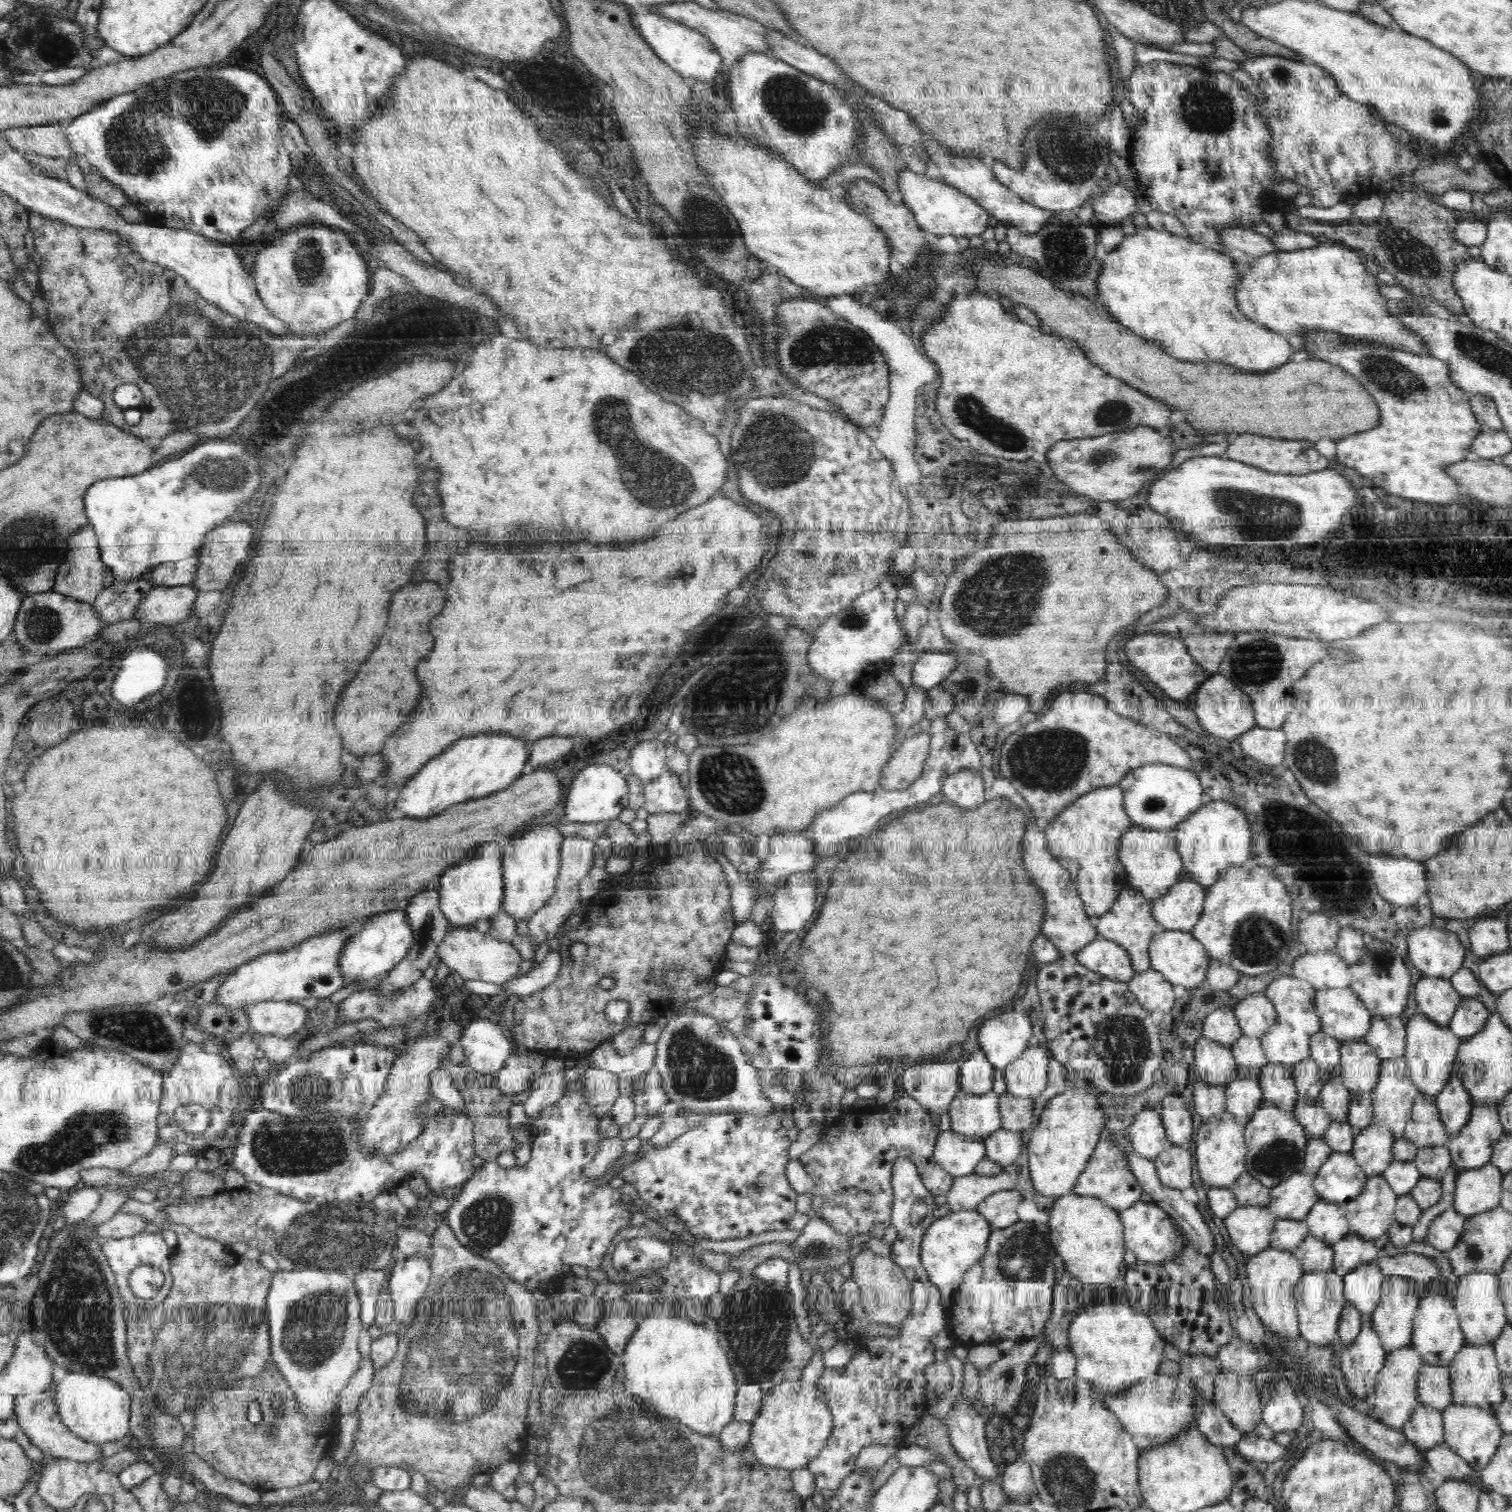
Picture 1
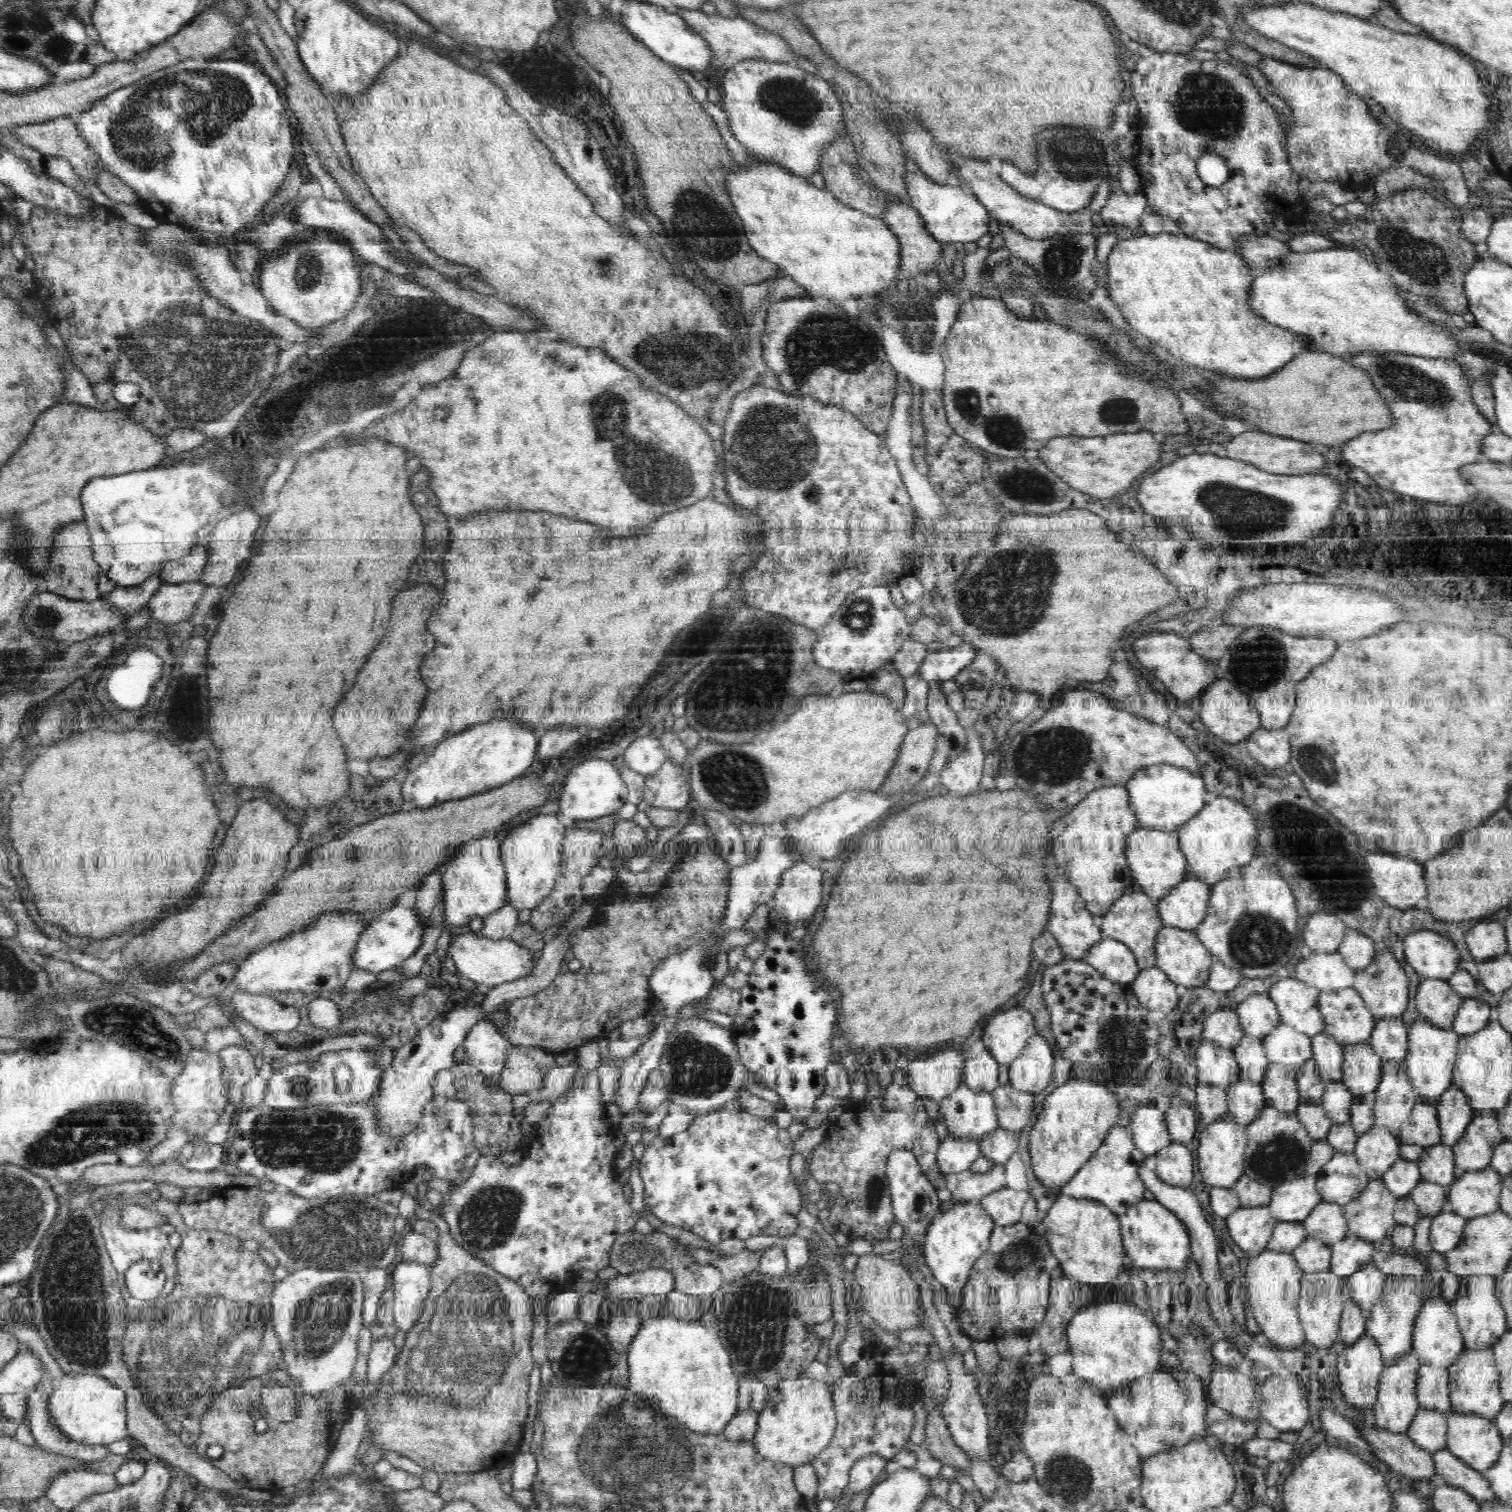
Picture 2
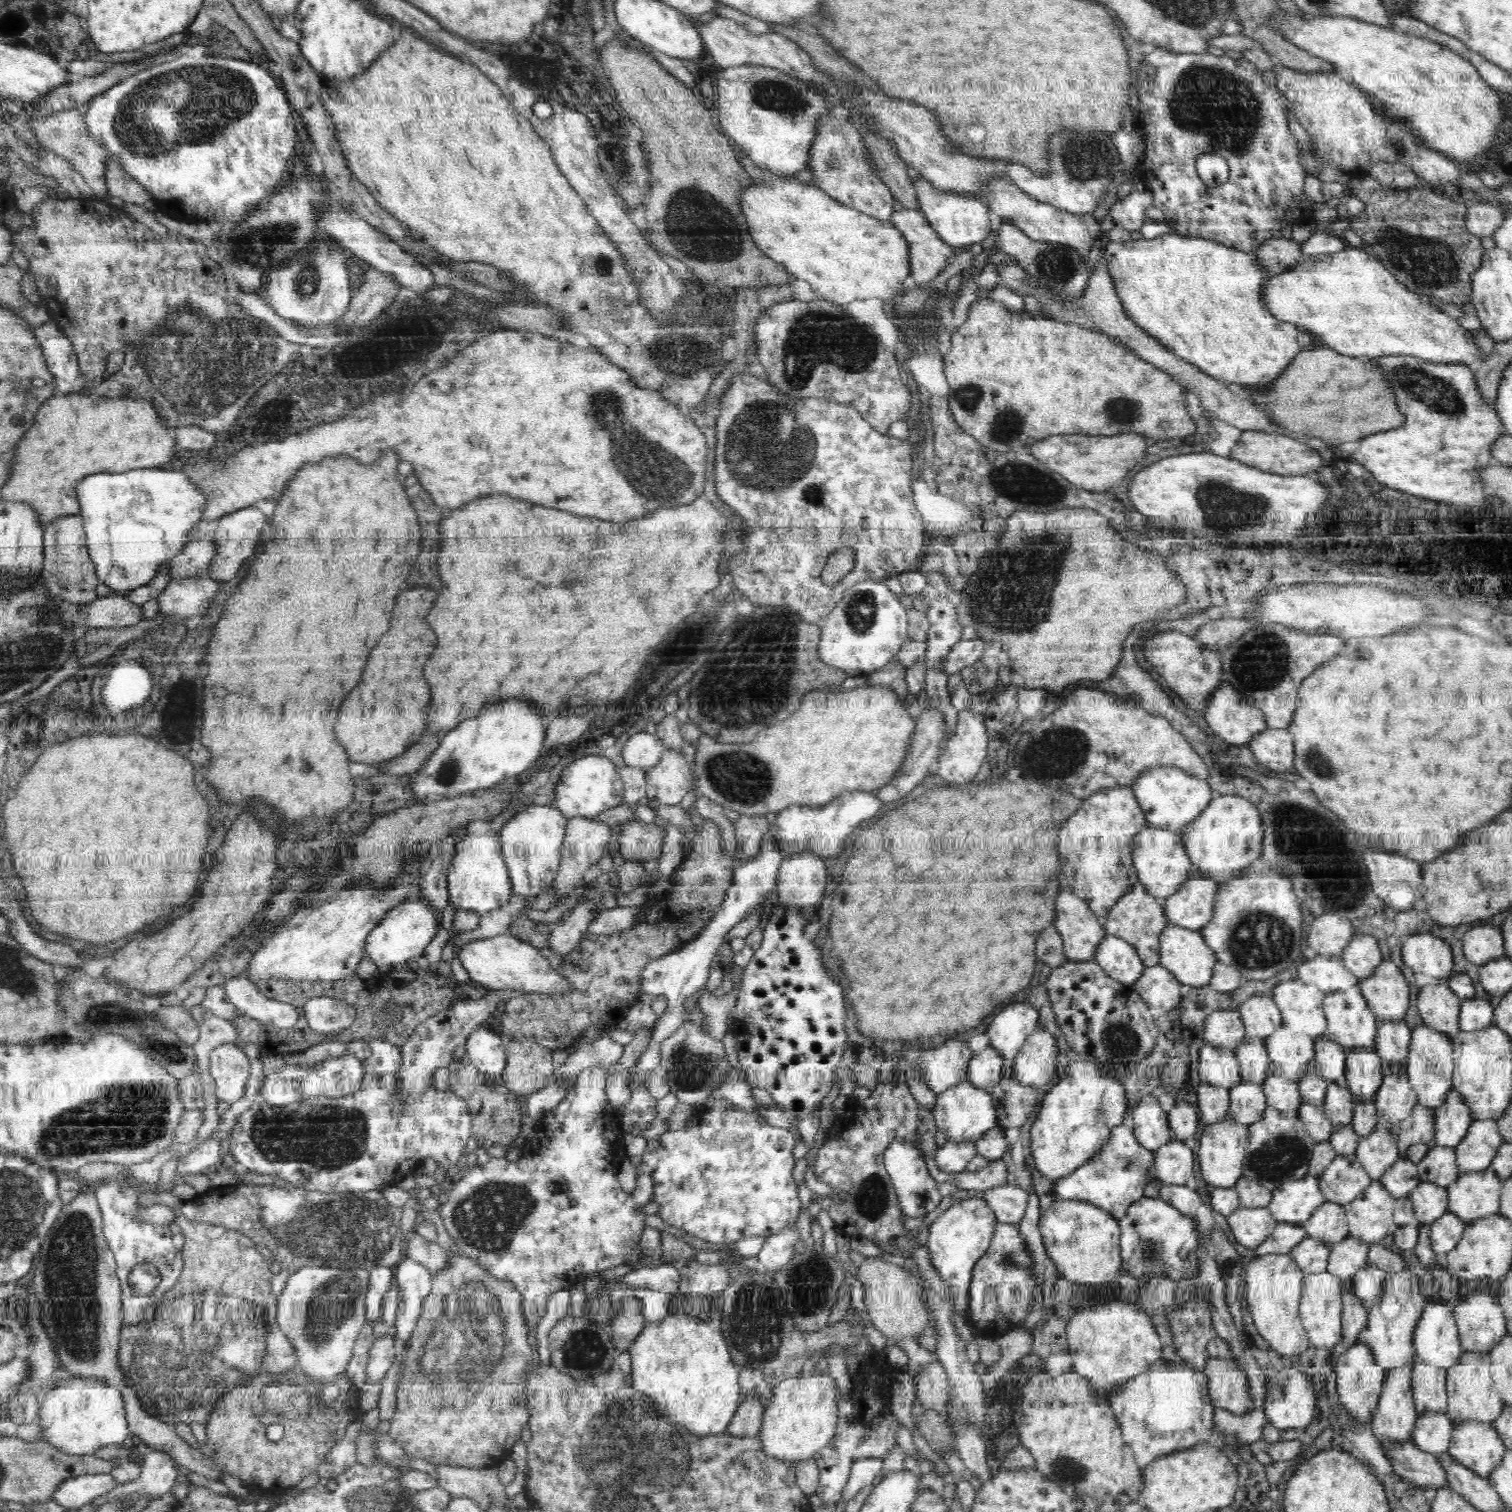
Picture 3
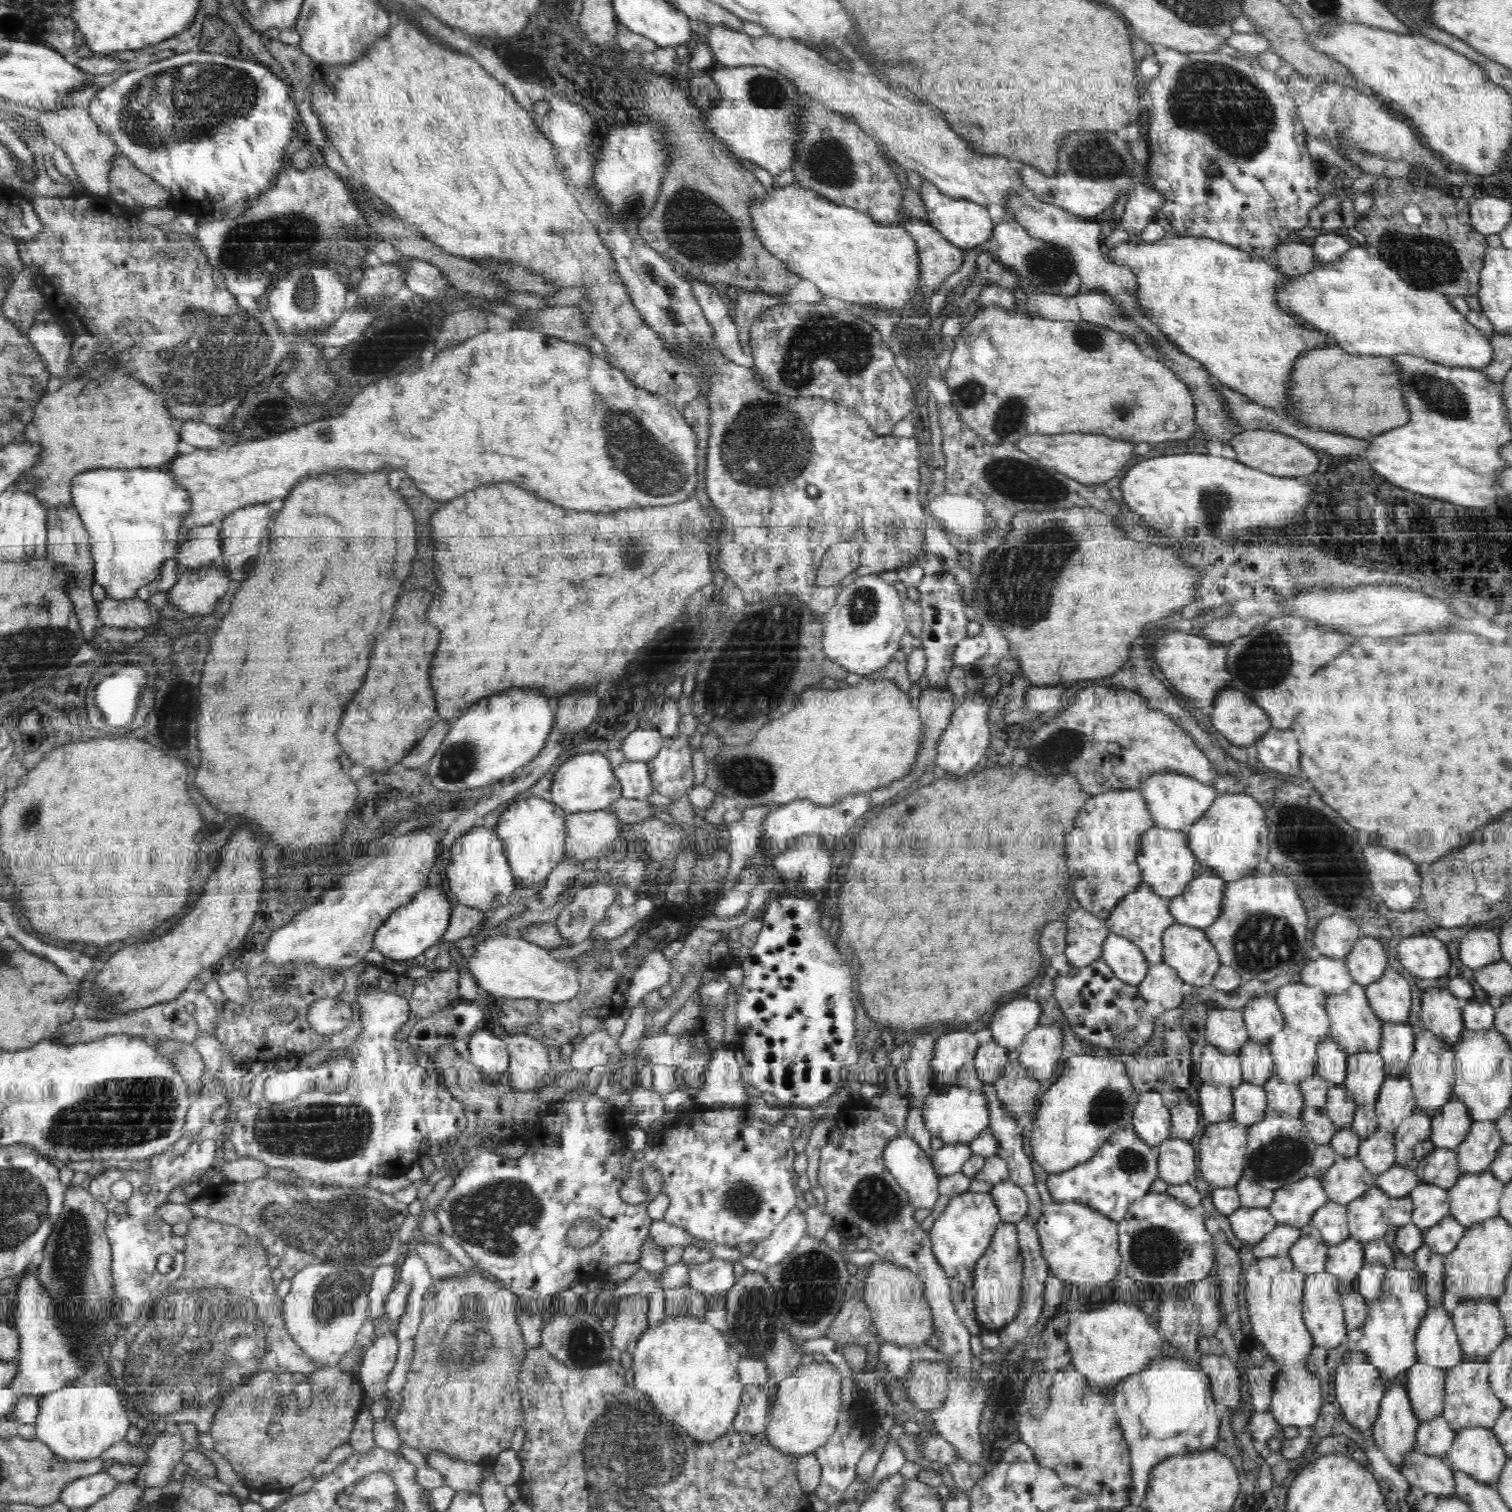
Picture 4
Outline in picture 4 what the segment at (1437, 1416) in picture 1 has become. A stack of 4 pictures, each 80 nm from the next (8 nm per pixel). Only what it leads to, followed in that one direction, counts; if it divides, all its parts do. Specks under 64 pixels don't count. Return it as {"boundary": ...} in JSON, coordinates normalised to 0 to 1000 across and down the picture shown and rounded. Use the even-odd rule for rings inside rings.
{"boundary":[[[954,936],[944,940],[938,940],[935,959],[944,962],[956,964],[960,956],[962,948],[963,947],[959,946],[959,942]]]}

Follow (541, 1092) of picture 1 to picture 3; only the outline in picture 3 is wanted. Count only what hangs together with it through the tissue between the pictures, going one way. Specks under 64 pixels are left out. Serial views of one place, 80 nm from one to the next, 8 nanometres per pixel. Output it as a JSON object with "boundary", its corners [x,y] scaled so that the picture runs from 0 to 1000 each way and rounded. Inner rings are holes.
{"boundary":[[[400,685],[392,690],[380,692],[380,697],[377,698],[372,706],[368,706],[368,714],[380,716],[380,712],[390,705],[402,706],[409,704],[413,696],[413,692]]]}

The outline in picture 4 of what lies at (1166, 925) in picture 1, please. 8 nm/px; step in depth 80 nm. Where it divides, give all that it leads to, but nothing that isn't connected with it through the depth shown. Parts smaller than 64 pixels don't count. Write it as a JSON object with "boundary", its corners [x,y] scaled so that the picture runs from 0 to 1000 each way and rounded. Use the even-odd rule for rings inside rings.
{"boundary":[[[794,576],[781,592],[774,594],[773,601],[777,610],[799,614],[808,604],[812,585],[804,577]]]}

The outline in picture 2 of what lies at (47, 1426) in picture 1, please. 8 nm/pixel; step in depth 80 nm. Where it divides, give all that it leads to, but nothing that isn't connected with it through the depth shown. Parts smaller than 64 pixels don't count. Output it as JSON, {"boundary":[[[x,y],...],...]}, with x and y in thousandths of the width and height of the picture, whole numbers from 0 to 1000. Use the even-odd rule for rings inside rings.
{"boundary":[[[29,918],[22,919],[19,922],[17,929],[15,940],[20,944],[24,956],[33,960],[40,961],[41,963],[51,964],[52,966],[67,966],[73,962],[71,956],[55,956],[42,951],[31,935],[31,923],[32,921]]]}

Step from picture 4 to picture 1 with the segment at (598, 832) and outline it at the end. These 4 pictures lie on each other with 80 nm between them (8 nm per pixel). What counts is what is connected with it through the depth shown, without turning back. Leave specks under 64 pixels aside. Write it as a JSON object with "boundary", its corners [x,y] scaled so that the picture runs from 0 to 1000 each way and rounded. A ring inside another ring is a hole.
{"boundary":[[[374,553],[371,559],[371,574],[368,581],[367,589],[356,603],[349,609],[350,620],[354,624],[360,624],[368,619],[369,612],[371,612],[376,608],[377,603],[380,601],[385,599],[384,594],[384,583],[389,578],[392,573],[392,569],[395,564],[394,556],[384,554],[384,553]]]}

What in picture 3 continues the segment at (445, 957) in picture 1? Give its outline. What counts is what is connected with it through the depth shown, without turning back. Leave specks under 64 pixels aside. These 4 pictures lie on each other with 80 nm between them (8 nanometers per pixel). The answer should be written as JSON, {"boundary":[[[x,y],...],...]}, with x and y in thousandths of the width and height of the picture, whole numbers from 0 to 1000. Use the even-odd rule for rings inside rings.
{"boundary":[[[337,617],[321,621],[313,622],[306,625],[303,634],[310,644],[310,647],[324,655],[343,655],[343,657],[372,658],[378,655],[378,651],[374,648],[370,640],[366,641],[356,627]]]}

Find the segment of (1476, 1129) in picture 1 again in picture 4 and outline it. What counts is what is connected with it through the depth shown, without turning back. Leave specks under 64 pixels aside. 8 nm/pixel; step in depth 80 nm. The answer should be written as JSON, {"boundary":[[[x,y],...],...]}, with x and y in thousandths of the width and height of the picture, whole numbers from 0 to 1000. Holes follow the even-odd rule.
{"boundary":[[[974,741],[972,749],[963,759],[966,776],[976,776],[985,774],[994,757],[989,741]]]}

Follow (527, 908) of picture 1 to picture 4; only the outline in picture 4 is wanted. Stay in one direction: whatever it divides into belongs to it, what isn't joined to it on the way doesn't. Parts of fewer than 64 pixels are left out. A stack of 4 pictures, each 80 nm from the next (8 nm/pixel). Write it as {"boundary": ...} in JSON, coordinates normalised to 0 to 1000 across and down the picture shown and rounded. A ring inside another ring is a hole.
{"boundary":[[[351,528],[341,530],[331,540],[331,546],[327,548],[334,560],[333,563],[343,586],[349,587],[351,589],[357,589],[360,586],[361,581],[365,578],[365,575],[370,571],[374,565],[376,538],[377,537],[374,537],[368,532],[364,532],[357,528]]]}

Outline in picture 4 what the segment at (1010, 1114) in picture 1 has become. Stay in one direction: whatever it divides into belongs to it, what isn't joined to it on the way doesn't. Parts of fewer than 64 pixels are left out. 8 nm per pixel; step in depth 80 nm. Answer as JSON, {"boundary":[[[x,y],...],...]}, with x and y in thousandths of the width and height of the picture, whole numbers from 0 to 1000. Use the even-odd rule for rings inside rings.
{"boundary":[[[670,701],[667,702],[657,720],[666,734],[675,743],[677,738],[686,734],[685,725],[688,718],[688,716],[679,712],[675,702]]]}

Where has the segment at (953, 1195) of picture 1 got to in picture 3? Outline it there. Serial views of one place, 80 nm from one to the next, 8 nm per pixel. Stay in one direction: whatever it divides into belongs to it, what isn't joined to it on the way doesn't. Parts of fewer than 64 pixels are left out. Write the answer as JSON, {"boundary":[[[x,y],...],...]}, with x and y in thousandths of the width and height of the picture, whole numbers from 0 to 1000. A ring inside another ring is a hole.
{"boundary":[[[606,747],[606,749],[603,750],[603,753],[608,757],[609,760],[611,761],[612,772],[616,779],[620,780],[621,783],[626,782],[627,783],[632,784],[635,788],[644,787],[644,788],[651,788],[652,787],[666,783],[666,775],[667,772],[665,768],[663,767],[656,767],[653,769],[652,772],[649,772],[649,774],[647,775],[636,774],[626,776],[620,772],[618,765],[612,762],[612,753],[611,755],[610,755],[608,752],[608,748]]]}

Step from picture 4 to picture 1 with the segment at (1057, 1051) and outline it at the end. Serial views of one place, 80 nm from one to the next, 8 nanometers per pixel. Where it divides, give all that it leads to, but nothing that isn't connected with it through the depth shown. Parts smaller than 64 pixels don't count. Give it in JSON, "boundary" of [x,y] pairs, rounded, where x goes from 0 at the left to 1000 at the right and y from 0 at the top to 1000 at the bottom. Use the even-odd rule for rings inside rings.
{"boundary":[[[682,690],[681,692],[665,706],[665,720],[669,725],[685,726],[692,719],[694,696]]]}

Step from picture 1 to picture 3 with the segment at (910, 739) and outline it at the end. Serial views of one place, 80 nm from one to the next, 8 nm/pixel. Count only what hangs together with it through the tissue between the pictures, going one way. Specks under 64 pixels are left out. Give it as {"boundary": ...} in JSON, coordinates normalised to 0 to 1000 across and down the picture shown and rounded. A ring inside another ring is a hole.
{"boundary":[[[612,468],[610,470],[606,475],[605,482],[604,483],[603,491],[601,493],[601,499],[599,500],[598,505],[596,505],[595,510],[588,516],[587,519],[583,520],[579,523],[579,527],[584,531],[593,530],[600,524],[603,524],[607,519],[612,516],[615,516],[614,508],[616,504],[620,502],[623,495],[624,485],[625,483],[625,476],[621,470]]]}

